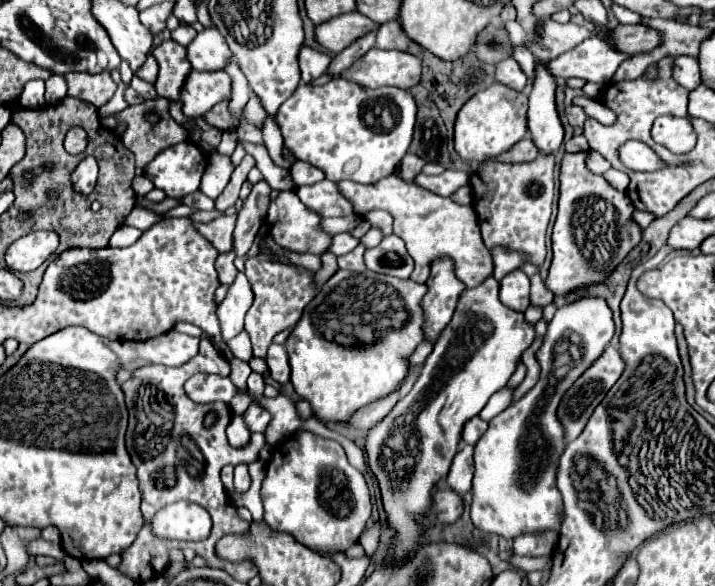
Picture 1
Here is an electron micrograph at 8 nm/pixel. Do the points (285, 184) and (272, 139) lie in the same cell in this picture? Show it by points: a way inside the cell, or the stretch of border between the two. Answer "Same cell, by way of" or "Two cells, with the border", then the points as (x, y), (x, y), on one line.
Two cells, with the border (264, 143), (270, 153), (270, 158), (275, 161), (276, 166), (290, 171)

